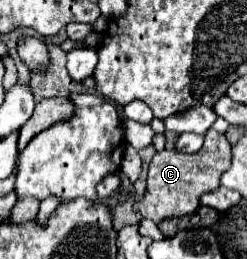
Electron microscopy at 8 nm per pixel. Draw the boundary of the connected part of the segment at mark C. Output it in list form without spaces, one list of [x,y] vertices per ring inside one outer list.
[[[213,128],[207,130],[203,150],[195,154],[179,154],[175,150],[163,150],[153,156],[149,164],[149,176],[147,176],[147,192],[145,196],[135,202],[135,210],[143,216],[159,224],[165,218],[171,216],[185,216],[199,208],[201,196],[205,192],[211,192],[219,188],[221,174],[231,164],[231,144],[227,138]]]

